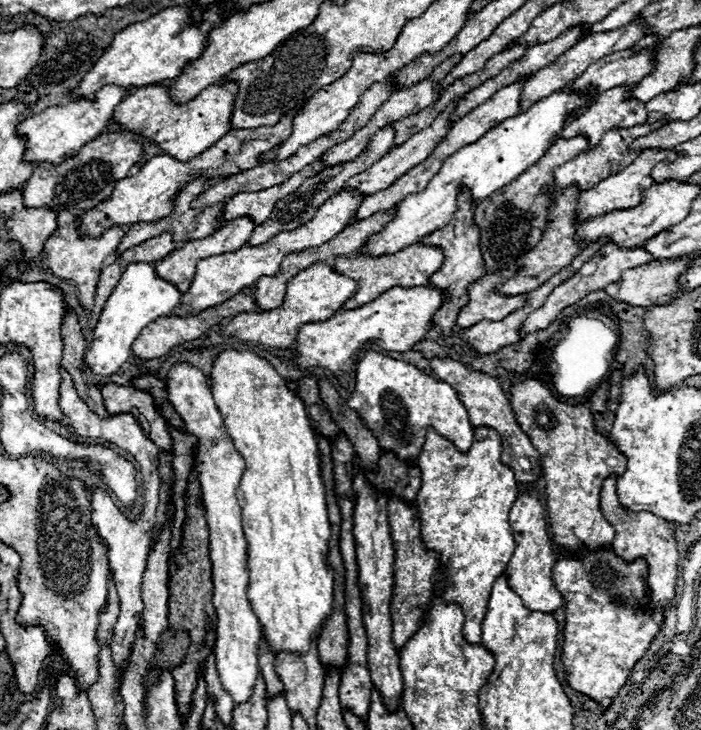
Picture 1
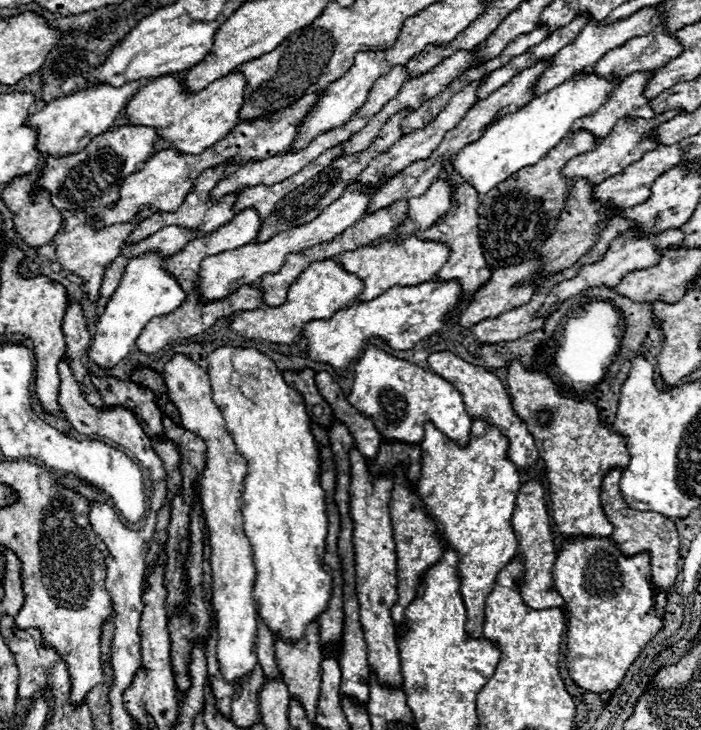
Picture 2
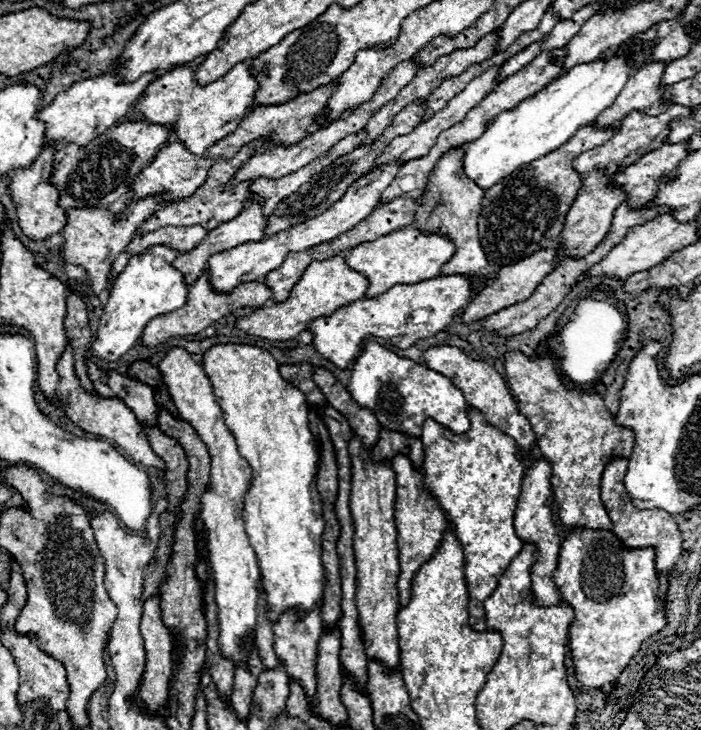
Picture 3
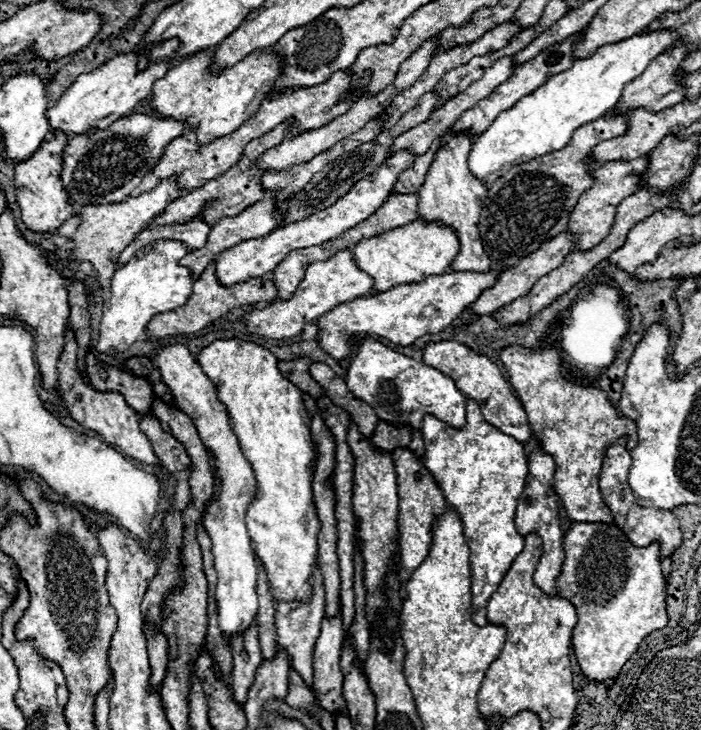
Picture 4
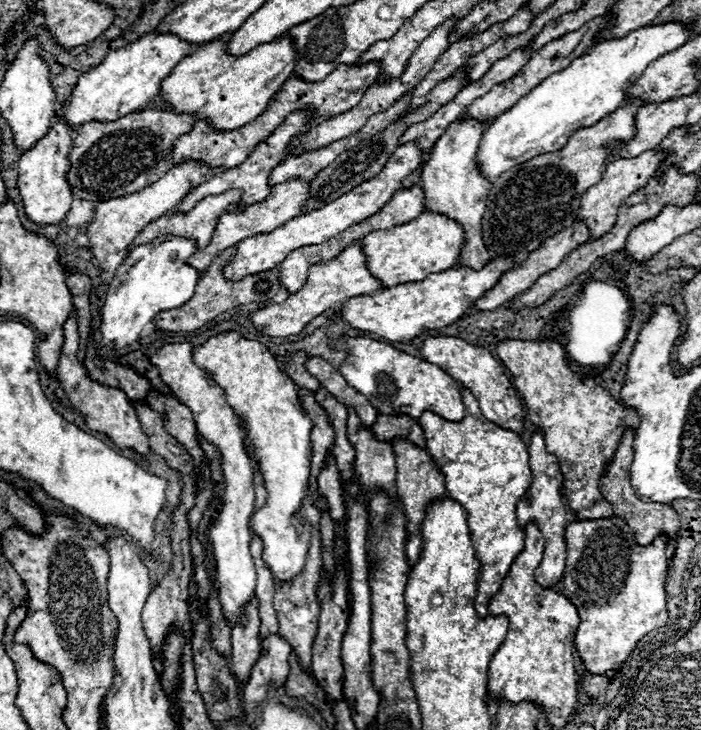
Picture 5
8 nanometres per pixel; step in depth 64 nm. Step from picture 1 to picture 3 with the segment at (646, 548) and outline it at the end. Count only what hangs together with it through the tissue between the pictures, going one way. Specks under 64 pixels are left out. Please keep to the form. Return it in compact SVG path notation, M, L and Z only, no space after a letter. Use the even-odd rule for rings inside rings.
M610 458L606 464L606 470L600 480L602 490L602 502L610 514L610 520L614 522L614 532L618 532L618 538L628 548L648 548L652 546L656 550L656 570L658 572L670 572L676 564L676 560L682 554L682 534L678 532L678 524L672 518L672 514L666 514L664 510L638 510L624 486L624 476L628 468L628 458Z

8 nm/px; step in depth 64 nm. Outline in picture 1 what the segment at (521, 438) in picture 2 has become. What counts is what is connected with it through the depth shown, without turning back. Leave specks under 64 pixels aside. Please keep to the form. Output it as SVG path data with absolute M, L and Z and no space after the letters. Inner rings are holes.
M432 358L430 360L430 366L432 366L432 372L434 372L434 376L438 380L448 382L450 386L454 386L454 390L458 392L458 398L462 398L462 404L468 410L468 416L472 420L472 426L484 424L484 426L490 426L490 428L498 430L498 434L502 436L502 442L504 442L502 462L508 464L514 470L516 480L520 484L536 482L538 476L540 476L540 472L542 472L540 454L534 448L534 444L530 442L530 436L524 434L522 428L520 428L520 424L516 422L516 418L512 414L510 400L504 394L500 382L496 378L488 376L488 374L482 374L478 370L472 370L472 368L466 368L462 362L452 360L452 358Z

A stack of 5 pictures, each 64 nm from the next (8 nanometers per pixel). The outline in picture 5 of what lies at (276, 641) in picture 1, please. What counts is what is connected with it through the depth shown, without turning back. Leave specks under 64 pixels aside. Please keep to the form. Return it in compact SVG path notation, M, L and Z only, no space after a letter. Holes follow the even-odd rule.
M234 330L208 338L202 346L194 348L192 358L200 368L204 368L210 374L210 378L214 378L224 388L226 400L230 402L238 418L248 422L248 432L244 442L246 446L250 444L256 446L254 458L260 462L260 470L264 474L264 482L268 490L268 500L258 512L252 514L250 526L264 542L262 558L270 566L272 576L278 580L290 580L294 578L294 574L298 574L304 568L304 558L310 542L310 526L296 516L300 502L306 494L308 476L310 476L310 432L312 432L312 420L306 416L306 412L302 410L302 404L298 402L298 386L278 368L272 352L264 344L256 340L248 340Z

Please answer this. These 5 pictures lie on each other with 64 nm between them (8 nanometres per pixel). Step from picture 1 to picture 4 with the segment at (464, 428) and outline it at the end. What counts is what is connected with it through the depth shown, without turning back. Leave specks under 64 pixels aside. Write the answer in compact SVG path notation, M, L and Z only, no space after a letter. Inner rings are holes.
M370 338L356 344L356 352L346 370L346 384L358 398L374 408L380 420L392 424L412 424L420 430L424 414L432 414L454 428L462 428L466 422L466 396L458 390L452 378Z

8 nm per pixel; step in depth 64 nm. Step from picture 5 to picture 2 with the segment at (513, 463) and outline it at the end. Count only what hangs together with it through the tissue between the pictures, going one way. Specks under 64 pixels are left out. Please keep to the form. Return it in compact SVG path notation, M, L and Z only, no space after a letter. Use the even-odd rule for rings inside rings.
M472 418L472 432L466 446L458 446L432 422L426 422L420 446L424 462L418 494L436 518L444 542L454 546L460 554L460 592L468 610L466 632L470 636L482 636L486 596L494 590L498 572L518 552L518 540L512 530L512 512L520 490L520 472L508 458L508 438L484 418Z

